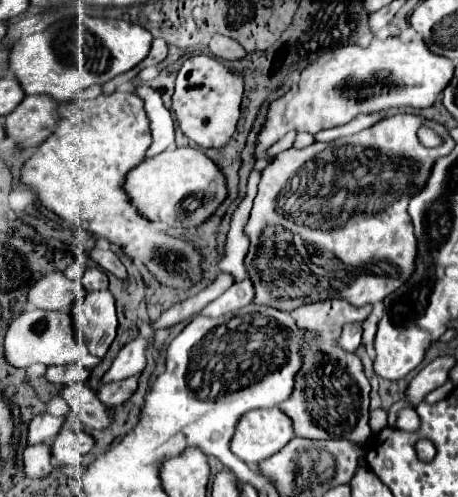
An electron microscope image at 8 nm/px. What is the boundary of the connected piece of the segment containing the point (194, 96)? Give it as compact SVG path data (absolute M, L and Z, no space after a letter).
M199 53L183 61L177 79L175 93L171 97L171 111L183 131L183 135L205 149L221 149L233 137L243 99L245 79L225 67L211 55Z

